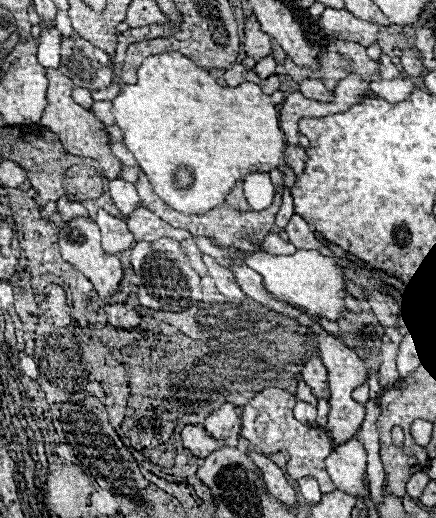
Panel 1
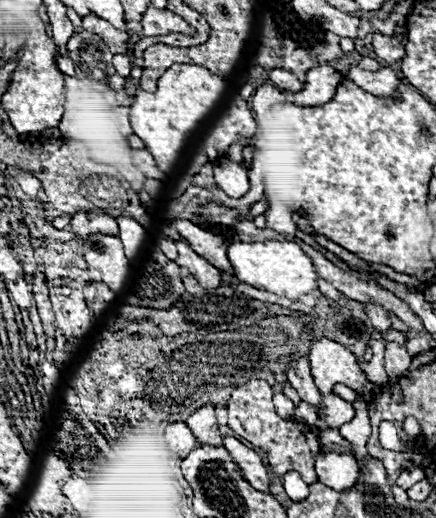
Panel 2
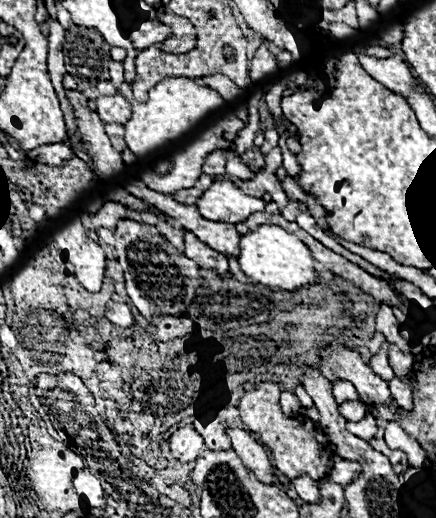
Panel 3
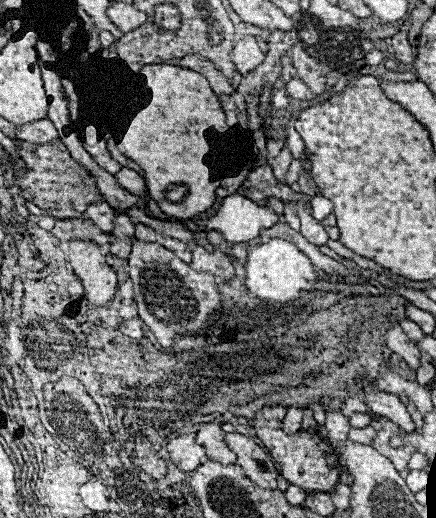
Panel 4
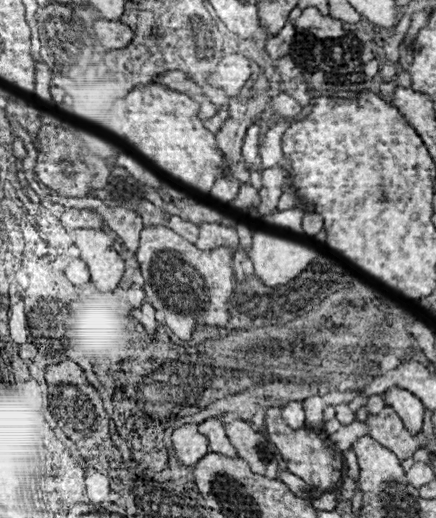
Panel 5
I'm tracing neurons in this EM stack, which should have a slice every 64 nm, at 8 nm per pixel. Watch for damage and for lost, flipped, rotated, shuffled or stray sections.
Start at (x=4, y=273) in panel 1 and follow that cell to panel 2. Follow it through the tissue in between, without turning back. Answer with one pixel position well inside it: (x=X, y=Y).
(x=5, y=264)

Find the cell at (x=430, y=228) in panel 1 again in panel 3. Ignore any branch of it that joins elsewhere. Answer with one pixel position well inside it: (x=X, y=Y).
(x=364, y=151)

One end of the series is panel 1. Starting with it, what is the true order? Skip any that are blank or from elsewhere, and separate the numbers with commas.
1, 2, 3, 4, 5

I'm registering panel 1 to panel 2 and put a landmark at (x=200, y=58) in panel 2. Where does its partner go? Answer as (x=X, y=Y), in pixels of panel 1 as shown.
(x=176, y=48)

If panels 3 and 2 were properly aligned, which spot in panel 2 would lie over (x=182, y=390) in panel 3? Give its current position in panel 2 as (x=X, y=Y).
(x=171, y=390)

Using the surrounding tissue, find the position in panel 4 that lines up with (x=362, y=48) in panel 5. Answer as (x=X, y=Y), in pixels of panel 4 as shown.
(x=367, y=39)

